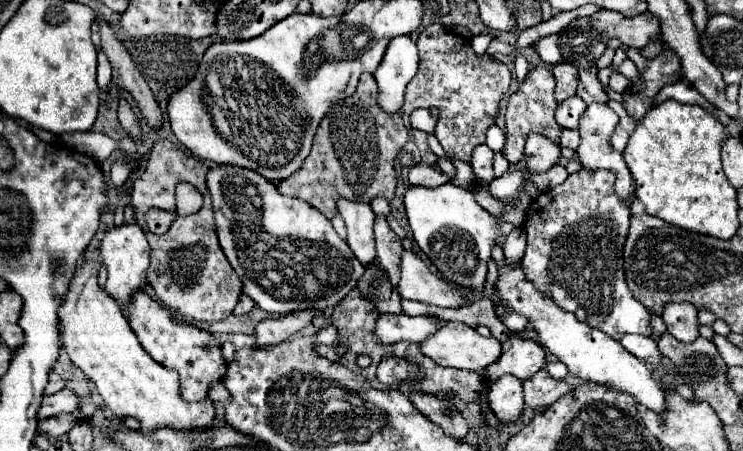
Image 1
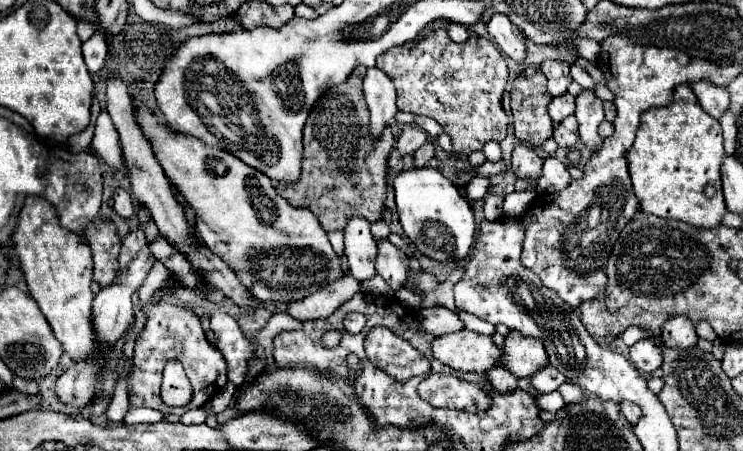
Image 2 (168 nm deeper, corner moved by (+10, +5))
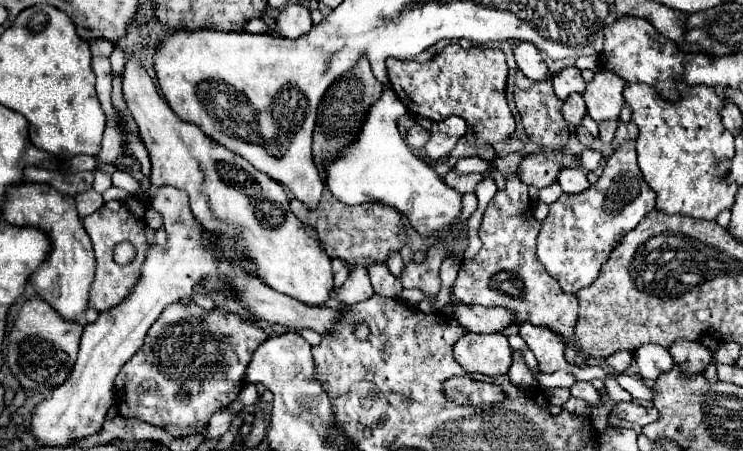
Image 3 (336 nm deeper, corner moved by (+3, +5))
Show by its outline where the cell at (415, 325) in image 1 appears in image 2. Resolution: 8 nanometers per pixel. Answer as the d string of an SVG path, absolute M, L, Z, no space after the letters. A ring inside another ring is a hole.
M446 307L420 309L416 313L416 323L420 323L420 327L424 327L424 331L428 331L434 337L444 335L444 333L454 333L464 327L458 315Z

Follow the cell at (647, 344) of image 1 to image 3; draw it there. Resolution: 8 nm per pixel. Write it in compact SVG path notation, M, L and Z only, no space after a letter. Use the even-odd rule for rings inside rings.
M643 345L635 351L635 361L643 379L657 379L661 373L671 371L673 359L661 345Z

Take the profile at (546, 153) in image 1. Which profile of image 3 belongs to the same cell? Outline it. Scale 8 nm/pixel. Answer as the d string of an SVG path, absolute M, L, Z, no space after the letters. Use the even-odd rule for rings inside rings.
M565 147L563 151L547 151L541 149L537 153L525 155L521 165L517 167L517 177L525 185L533 185L537 189L543 189L557 181L557 175L565 167L579 167L577 155Z

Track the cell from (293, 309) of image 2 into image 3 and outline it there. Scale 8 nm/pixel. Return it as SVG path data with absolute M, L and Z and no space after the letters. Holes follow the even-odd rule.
M351 267L349 277L341 291L331 291L331 297L339 297L343 305L353 305L359 301L365 301L374 294L367 267Z

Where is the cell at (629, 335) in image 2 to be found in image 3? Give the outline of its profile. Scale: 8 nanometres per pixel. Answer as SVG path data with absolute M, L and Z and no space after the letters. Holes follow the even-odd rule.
M619 351L606 359L606 363L613 369L614 373L624 373L633 360L633 353Z

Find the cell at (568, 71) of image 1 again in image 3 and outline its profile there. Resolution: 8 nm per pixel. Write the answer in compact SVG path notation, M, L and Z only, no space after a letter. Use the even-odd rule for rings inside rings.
M565 67L557 77L553 77L553 87L555 95L565 101L571 93L583 93L585 91L585 81L581 77L581 71L577 67Z

